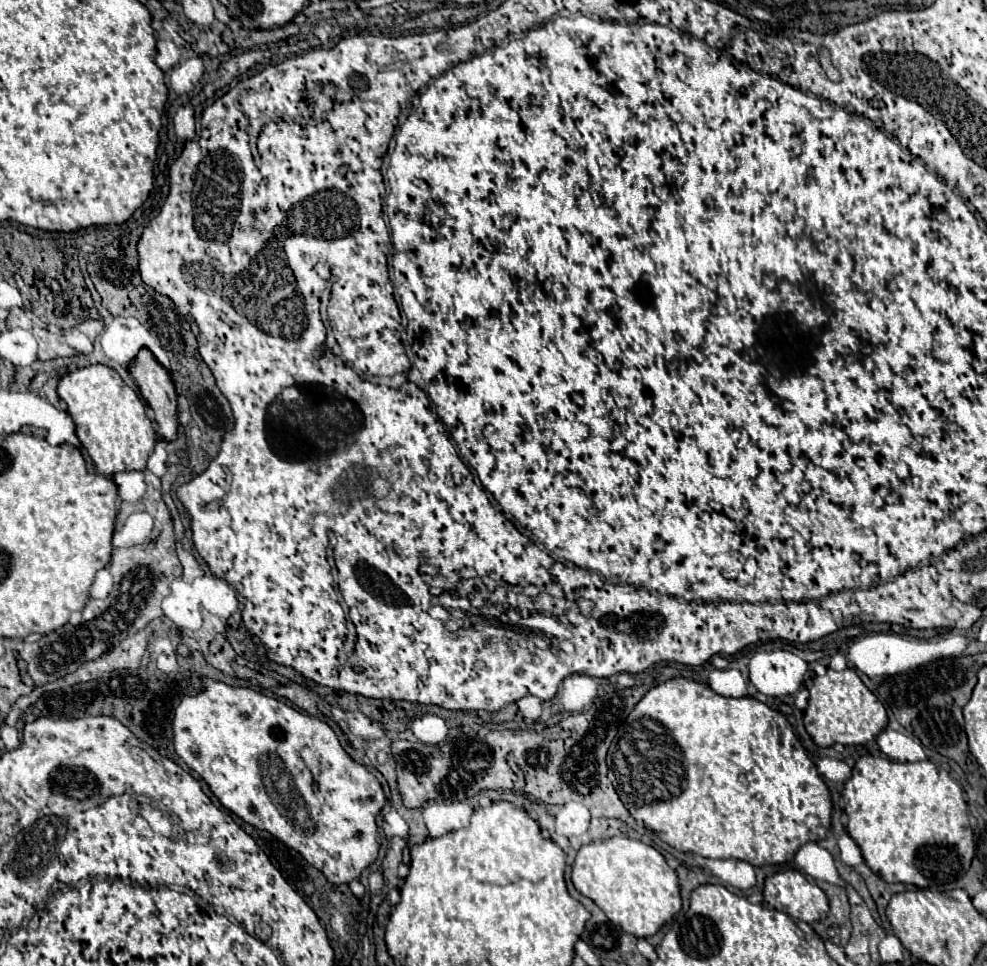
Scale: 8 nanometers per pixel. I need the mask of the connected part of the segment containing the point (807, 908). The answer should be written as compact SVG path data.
M796 869L768 877L764 883L764 901L768 907L780 909L794 921L808 925L824 921L830 911L826 893Z

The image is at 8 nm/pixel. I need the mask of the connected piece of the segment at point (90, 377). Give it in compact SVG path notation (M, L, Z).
M88 365L64 375L58 383L58 395L76 423L76 435L88 449L100 475L112 477L118 471L144 471L154 449L156 433L146 415L146 407L122 377L106 365Z

